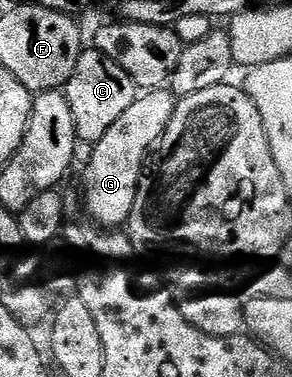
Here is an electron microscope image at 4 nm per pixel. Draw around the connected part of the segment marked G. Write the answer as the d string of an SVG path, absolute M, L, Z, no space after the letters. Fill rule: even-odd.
M164 87L141 92L136 101L130 103L130 108L110 127L110 131L106 131L106 135L102 135L102 139L98 139L91 146L92 154L89 155L88 166L84 169L84 205L88 208L87 216L95 224L101 227L127 226L134 211L134 199L138 195L140 175L146 168L150 154L155 150L156 142L166 131L174 115L177 100L176 94Z

